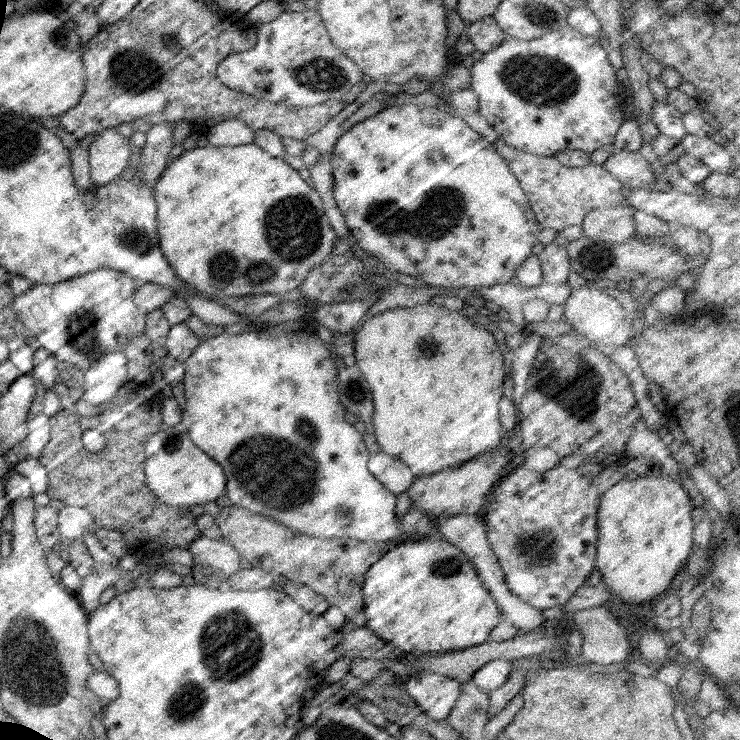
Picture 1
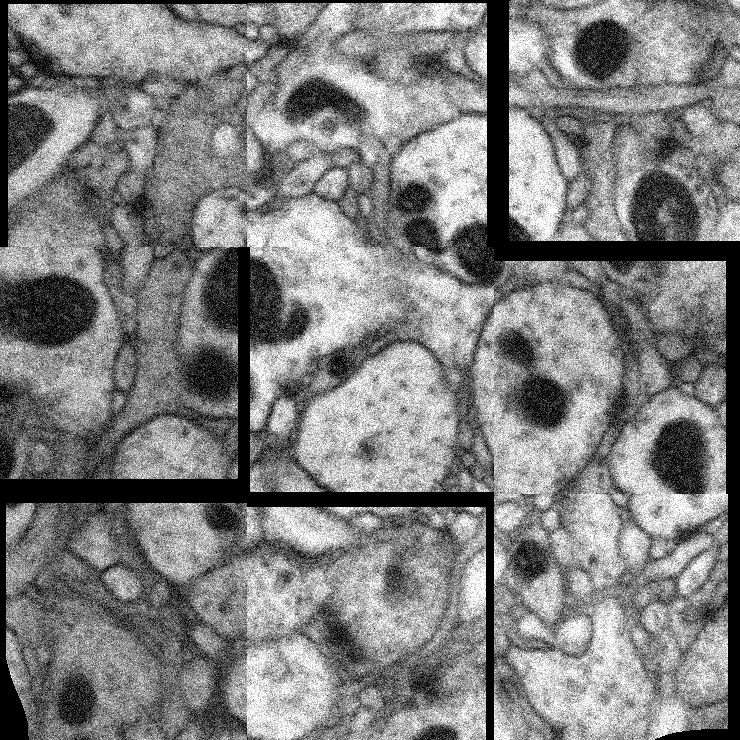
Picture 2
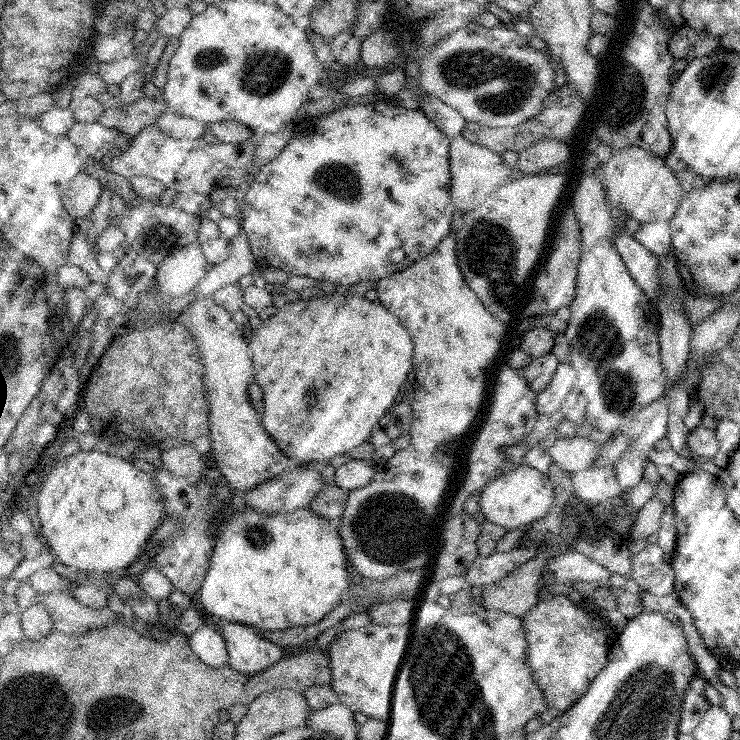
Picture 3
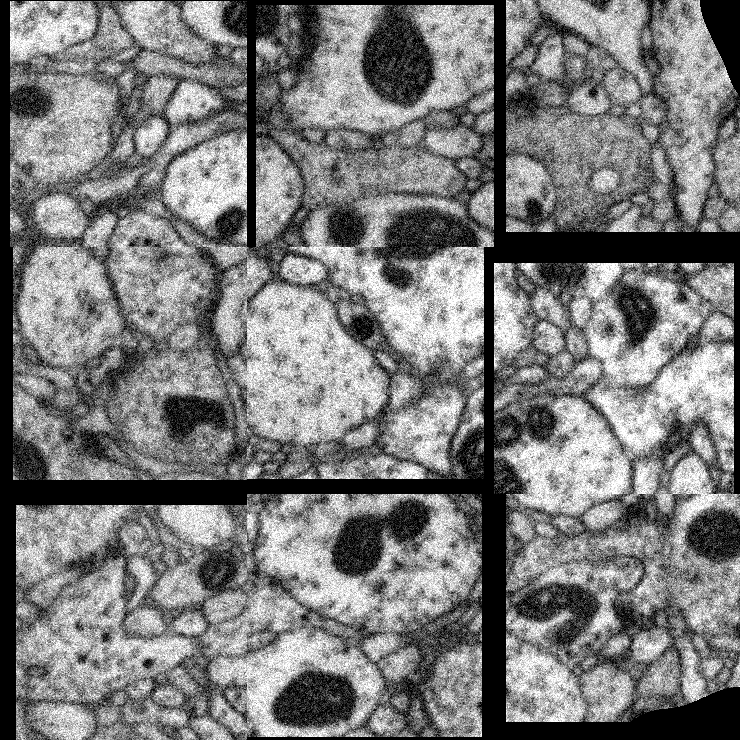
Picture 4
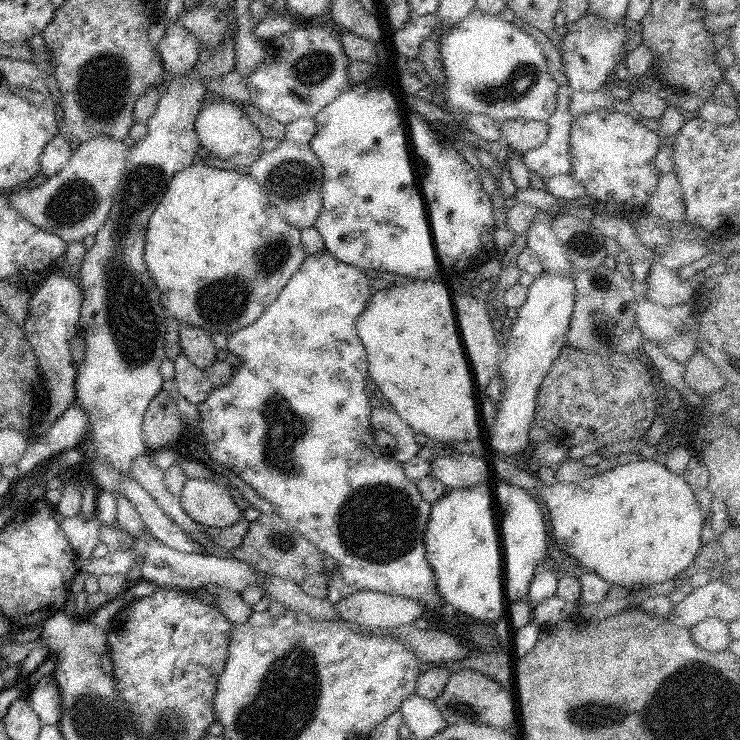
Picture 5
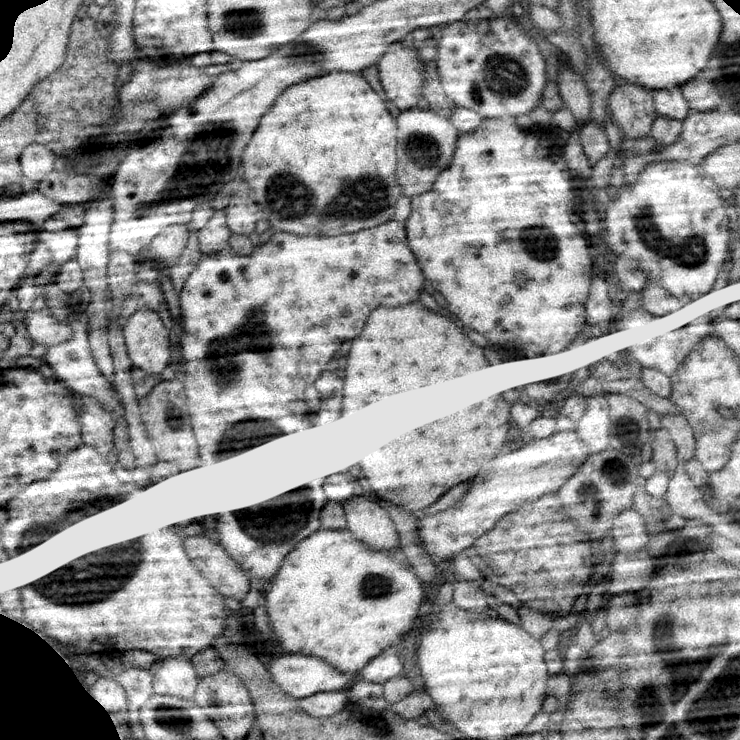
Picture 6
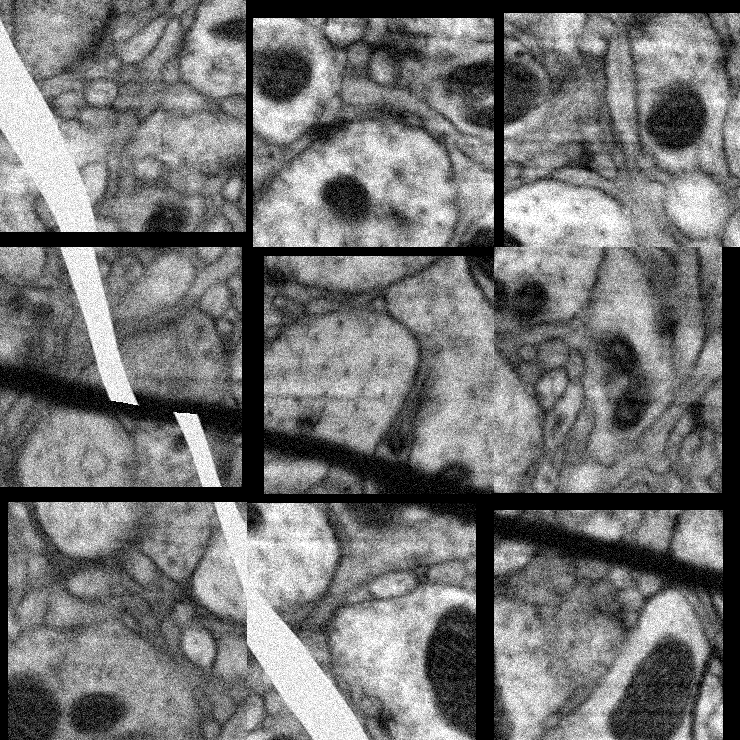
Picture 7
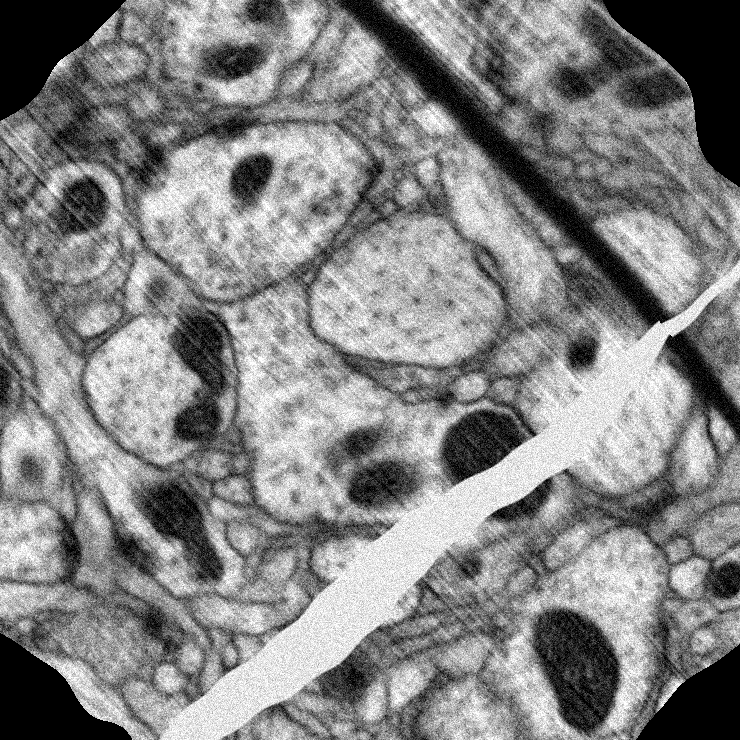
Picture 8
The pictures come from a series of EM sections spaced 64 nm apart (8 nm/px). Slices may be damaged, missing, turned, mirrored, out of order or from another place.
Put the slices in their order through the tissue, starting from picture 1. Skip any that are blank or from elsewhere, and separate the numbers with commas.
1, 4, 2, 7, 3, 8, 6, 5

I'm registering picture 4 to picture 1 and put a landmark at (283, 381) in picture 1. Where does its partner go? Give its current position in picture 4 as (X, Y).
(436, 311)

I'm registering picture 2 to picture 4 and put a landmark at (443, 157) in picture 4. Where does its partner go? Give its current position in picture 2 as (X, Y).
(151, 272)

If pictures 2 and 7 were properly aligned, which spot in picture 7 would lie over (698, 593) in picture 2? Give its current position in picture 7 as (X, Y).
(122, 44)

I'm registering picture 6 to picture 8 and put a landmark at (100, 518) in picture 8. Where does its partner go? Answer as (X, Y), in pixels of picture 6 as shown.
(193, 91)

